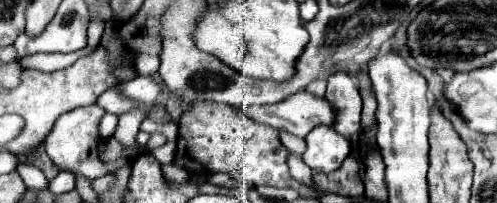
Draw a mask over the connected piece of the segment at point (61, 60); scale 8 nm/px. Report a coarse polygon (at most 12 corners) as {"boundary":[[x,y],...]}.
{"boundary":[[93,50],[75,54],[35,54],[19,60],[23,68],[53,72],[71,66]]}

